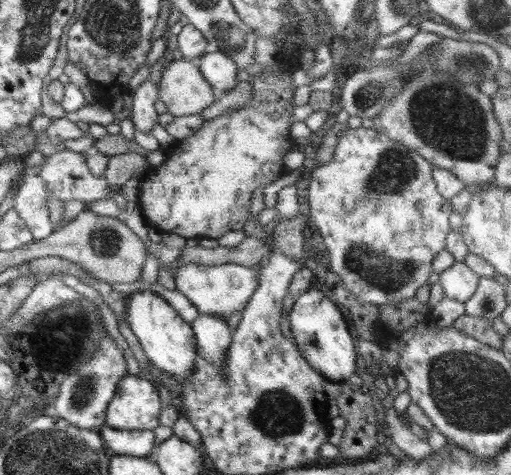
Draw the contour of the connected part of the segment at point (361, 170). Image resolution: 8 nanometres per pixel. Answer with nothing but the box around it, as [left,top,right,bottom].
[307,128,452,306]

